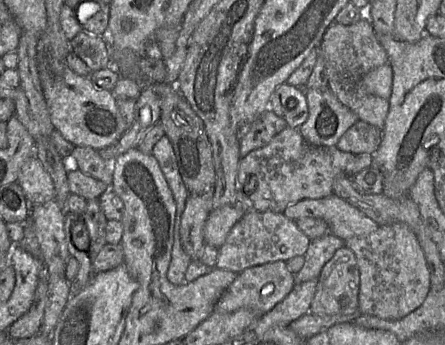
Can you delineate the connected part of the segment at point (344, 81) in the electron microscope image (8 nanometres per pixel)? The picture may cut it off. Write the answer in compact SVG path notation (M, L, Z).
M365 16L348 25L332 23L324 34L320 53L324 58L328 87L337 99L353 111L359 120L383 130L389 100L369 94L361 87L361 79L366 73L388 63L386 51L379 43L370 19Z

